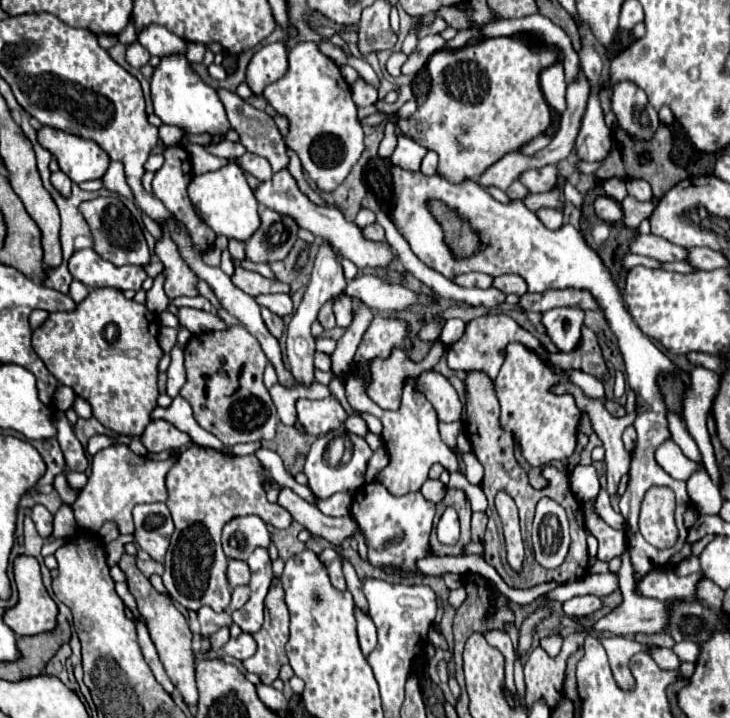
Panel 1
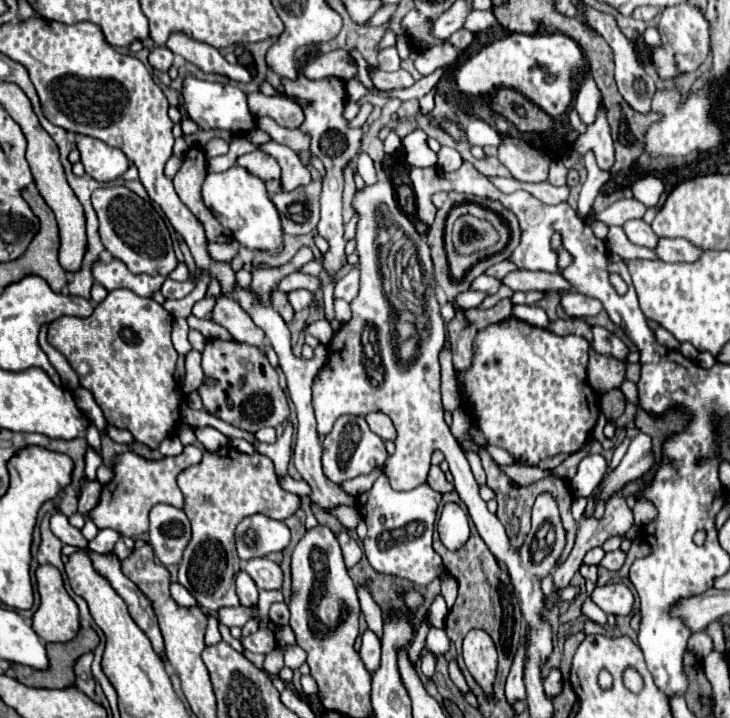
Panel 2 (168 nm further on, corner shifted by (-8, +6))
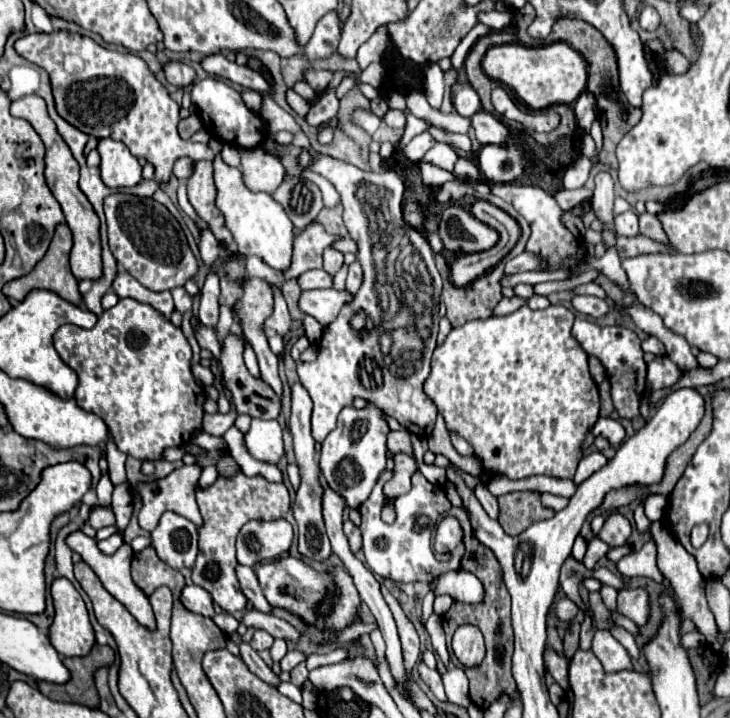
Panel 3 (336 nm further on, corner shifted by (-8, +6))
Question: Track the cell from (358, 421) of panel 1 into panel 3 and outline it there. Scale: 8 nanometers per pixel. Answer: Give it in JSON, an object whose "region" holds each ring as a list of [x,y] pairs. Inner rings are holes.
{"region":[[[390,431],[388,437],[386,437],[386,443],[388,443],[388,449],[392,453],[408,453],[408,455],[414,455],[412,453],[412,443],[410,443],[408,431]]]}

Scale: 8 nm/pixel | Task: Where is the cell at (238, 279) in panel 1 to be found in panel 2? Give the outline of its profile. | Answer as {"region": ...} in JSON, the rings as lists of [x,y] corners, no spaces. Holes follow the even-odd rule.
{"region":[[[292,273],[288,277],[284,277],[278,283],[278,291],[296,291],[296,289],[308,289],[308,291],[318,291],[322,289],[322,281],[318,277],[306,275],[306,273]]]}

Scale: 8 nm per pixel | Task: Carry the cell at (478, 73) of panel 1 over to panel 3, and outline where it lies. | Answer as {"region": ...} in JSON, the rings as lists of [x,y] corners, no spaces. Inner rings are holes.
{"region":[[[564,41],[550,45],[528,47],[522,43],[494,45],[482,59],[482,71],[496,81],[502,81],[531,109],[540,110],[552,105],[570,105],[586,89],[588,65],[584,57]]]}

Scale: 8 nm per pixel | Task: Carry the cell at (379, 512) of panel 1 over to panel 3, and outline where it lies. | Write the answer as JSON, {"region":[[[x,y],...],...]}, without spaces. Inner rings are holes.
{"region":[[[384,471],[370,497],[358,507],[362,515],[362,539],[364,539],[364,555],[366,555],[366,565],[378,573],[384,579],[392,579],[396,583],[416,583],[416,581],[426,581],[432,583],[442,575],[442,563],[434,557],[430,549],[430,535],[438,525],[438,517],[448,511],[450,501],[446,497],[446,491],[442,485],[432,485],[422,473],[416,473],[412,477],[412,489],[406,495],[394,497],[392,507],[396,511],[396,521],[394,523],[384,523],[380,519],[382,509],[388,505],[388,497],[384,495],[382,487],[390,479],[390,471]]]}

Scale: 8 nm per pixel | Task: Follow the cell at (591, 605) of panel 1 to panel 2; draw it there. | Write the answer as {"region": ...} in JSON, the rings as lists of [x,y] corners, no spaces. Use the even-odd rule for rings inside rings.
{"region":[[[624,583],[596,587],[592,591],[592,601],[604,613],[612,613],[612,615],[630,615],[634,607],[634,595]]]}

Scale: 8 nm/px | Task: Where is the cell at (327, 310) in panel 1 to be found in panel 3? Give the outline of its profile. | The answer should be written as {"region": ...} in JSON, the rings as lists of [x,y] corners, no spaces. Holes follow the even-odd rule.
{"region":[[[354,261],[354,263],[350,265],[350,269],[348,269],[346,291],[354,295],[354,293],[360,289],[360,285],[362,285],[362,267],[360,267],[360,263],[358,263],[358,261]]]}

